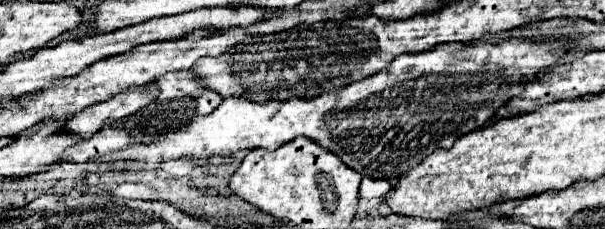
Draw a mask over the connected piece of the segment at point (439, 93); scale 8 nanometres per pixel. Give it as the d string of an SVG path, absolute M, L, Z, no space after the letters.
M506 39L502 43L442 43L432 51L400 55L380 73L364 81L350 83L308 101L300 97L268 103L252 103L242 97L224 99L214 113L206 117L198 115L188 127L156 139L134 139L126 129L108 125L94 137L68 147L60 161L230 157L256 147L274 151L298 135L304 135L338 155L360 175L394 179L420 165L422 159L438 147L448 149L462 135L482 127L498 107L514 95L520 95L522 75L536 75L556 65L564 49L566 47L558 43L540 45L522 39Z

